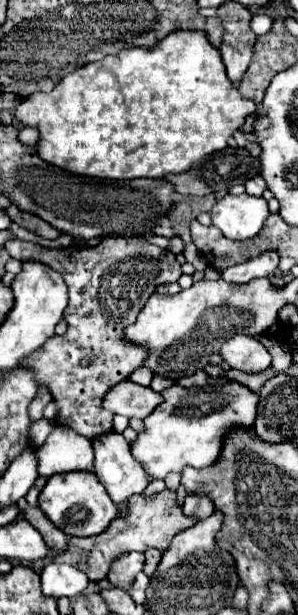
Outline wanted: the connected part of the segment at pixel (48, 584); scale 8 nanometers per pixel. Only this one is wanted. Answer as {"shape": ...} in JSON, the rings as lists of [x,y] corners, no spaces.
{"shape":[[[49,563],[41,573],[43,593],[51,597],[75,597],[89,585],[89,577],[67,563]]]}

